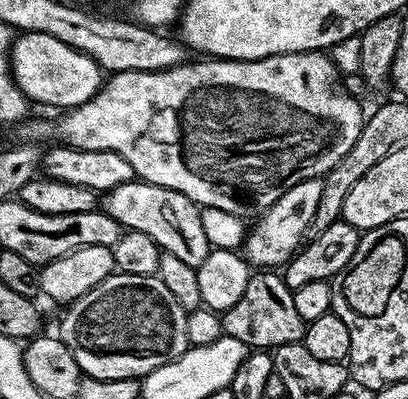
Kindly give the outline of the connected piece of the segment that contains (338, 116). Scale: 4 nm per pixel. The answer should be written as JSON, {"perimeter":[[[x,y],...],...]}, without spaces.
{"perimeter":[[[291,52],[290,54],[278,54],[261,60],[221,60],[219,58],[200,58],[197,64],[185,62],[177,68],[167,68],[161,72],[118,72],[109,75],[101,83],[100,90],[84,104],[77,108],[65,111],[64,116],[56,124],[56,132],[61,136],[65,145],[86,150],[114,150],[114,154],[122,154],[126,162],[130,162],[133,173],[139,179],[166,186],[170,190],[178,190],[178,194],[186,194],[195,204],[206,208],[226,210],[230,214],[239,216],[247,213],[248,204],[261,204],[267,206],[273,204],[290,186],[298,186],[303,180],[323,178],[325,174],[346,154],[350,154],[350,146],[358,142],[358,134],[362,130],[366,119],[365,109],[360,109],[360,104],[348,92],[340,89],[339,80],[341,73],[336,70],[336,63],[331,55],[319,52]]]}

